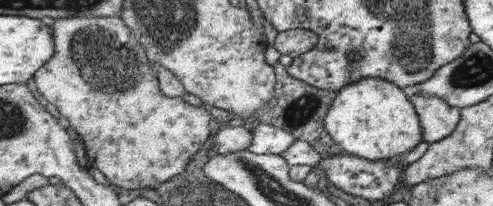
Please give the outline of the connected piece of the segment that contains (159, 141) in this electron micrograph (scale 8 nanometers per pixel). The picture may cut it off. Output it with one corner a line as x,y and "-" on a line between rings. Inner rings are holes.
69,16
66,18
57,18
53,20
53,37
55,37
55,47
57,53
55,56
41,67
35,74
34,81
37,85
40,94
47,99
50,104
54,104
59,111
59,114
65,117
71,124
71,127
79,134
82,143
85,146
85,153
89,162
89,167
96,167
104,174
106,179
118,187
126,189
141,189
147,187
154,190
163,182
167,183
174,179
177,175
182,175
188,167
189,161
194,158
194,155
201,151
201,147
205,145
205,141
211,133
211,113
205,111
203,105
200,107
192,107
187,105
181,98
169,98
163,96
160,91
160,80
158,79
158,68
151,61
149,55
145,51
145,47
133,39
131,29
127,27
127,23
119,16

